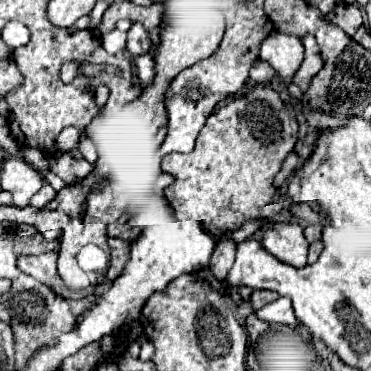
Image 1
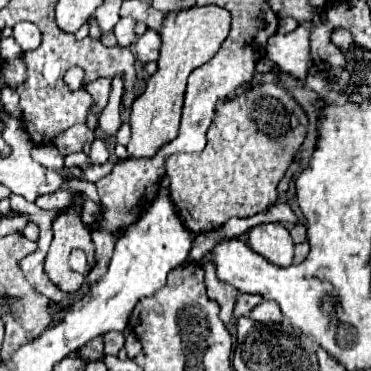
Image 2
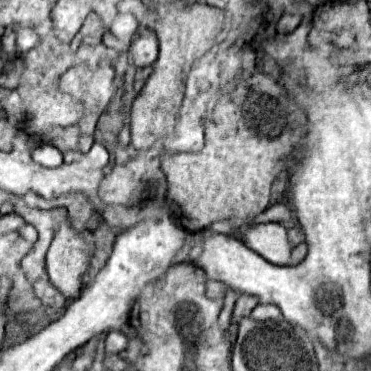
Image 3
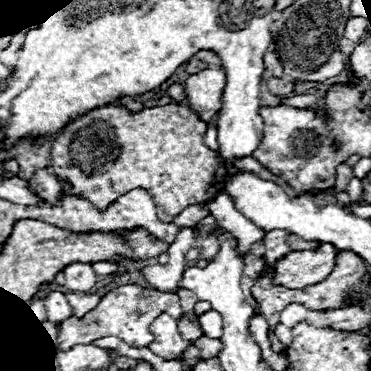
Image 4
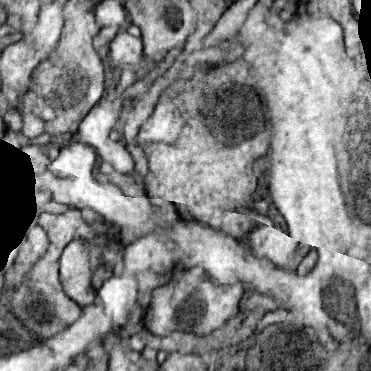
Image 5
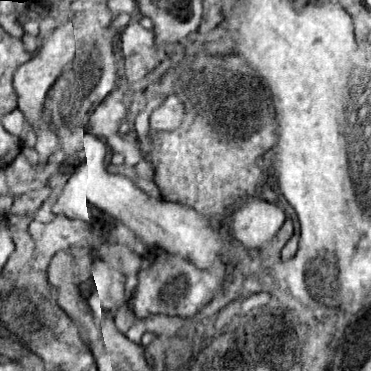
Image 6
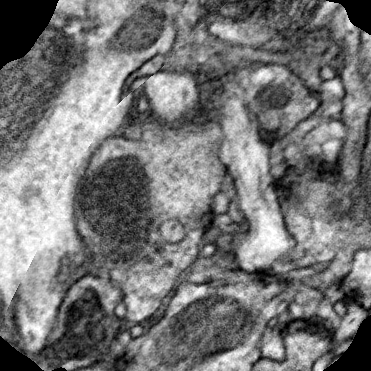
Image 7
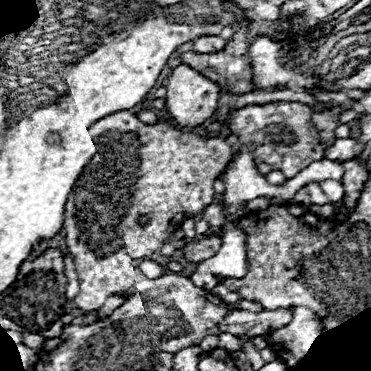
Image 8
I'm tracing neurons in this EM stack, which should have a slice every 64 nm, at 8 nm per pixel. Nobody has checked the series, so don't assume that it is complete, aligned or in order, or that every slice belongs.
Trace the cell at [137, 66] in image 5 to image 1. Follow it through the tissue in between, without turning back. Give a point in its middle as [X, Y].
[138, 41]

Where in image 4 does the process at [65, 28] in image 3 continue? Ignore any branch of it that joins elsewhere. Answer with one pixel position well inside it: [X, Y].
[73, 361]

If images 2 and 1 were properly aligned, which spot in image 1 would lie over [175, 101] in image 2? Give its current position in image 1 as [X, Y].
[163, 102]

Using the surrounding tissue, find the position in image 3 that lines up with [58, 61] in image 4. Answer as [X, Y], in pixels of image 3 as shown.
[349, 115]

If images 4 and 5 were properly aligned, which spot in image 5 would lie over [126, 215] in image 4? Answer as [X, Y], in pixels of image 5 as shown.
[168, 115]

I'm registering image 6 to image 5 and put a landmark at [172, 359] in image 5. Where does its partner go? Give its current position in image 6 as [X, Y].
[156, 342]

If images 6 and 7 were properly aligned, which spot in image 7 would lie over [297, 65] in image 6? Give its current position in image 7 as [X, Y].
[21, 201]

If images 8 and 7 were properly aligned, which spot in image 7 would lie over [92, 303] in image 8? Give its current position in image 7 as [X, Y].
[142, 311]

